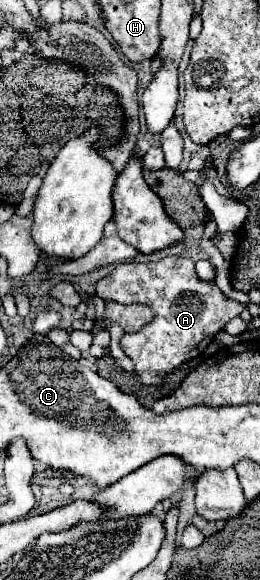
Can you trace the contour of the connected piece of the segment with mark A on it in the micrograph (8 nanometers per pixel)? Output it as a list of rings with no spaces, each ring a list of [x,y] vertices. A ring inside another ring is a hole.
[[[167,256],[157,262],[119,264],[111,274],[97,282],[95,294],[99,298],[119,304],[147,304],[153,310],[153,320],[135,334],[123,334],[121,348],[133,360],[135,376],[147,384],[157,386],[161,380],[177,370],[185,360],[201,356],[215,334],[225,324],[239,316],[239,302],[229,300],[213,282],[203,282],[195,274],[193,260]]]

